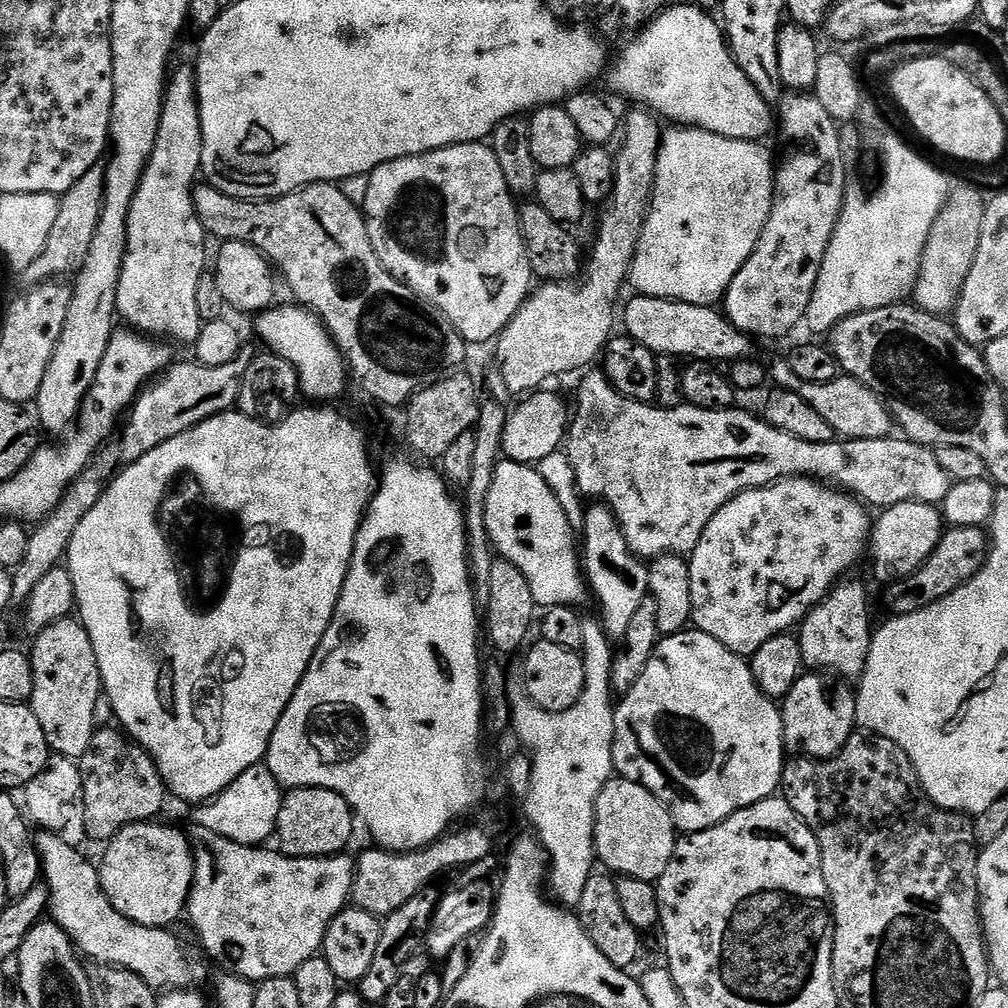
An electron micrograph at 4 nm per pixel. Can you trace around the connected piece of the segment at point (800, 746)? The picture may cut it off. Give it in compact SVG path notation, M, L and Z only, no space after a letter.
M819 670L801 674L798 682L782 697L784 746L800 758L829 760L837 756L846 742L857 731L856 692L847 679Z

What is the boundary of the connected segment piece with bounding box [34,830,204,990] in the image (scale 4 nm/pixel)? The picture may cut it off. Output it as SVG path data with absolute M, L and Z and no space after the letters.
M37 831L34 839L40 855L42 880L48 886L48 912L51 919L71 938L73 945L89 961L107 964L125 972L138 974L154 990L188 990L204 972L192 965L184 944L168 928L151 928L130 922L106 898L100 885L100 870L71 844L63 835Z

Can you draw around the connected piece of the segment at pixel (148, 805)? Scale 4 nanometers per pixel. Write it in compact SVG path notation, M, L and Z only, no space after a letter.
M101 727L78 765L81 772L84 828L96 840L107 842L126 826L152 822L164 808L166 785L151 756L123 731Z

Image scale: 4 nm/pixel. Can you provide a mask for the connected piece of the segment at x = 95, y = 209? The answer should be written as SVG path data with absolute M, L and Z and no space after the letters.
M97 166L86 170L70 190L60 197L58 219L50 230L50 238L46 238L46 246L34 262L23 272L23 279L28 279L29 285L35 286L53 278L60 278L63 272L75 274L86 262L86 254L90 254L90 242L94 242L94 230L98 230L98 220L102 218L104 195L106 194L105 169Z

